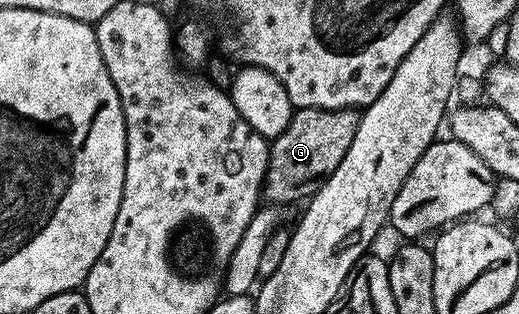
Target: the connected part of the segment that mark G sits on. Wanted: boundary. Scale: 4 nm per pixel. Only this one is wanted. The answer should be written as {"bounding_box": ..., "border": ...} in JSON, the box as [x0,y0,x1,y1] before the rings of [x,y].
{"bounding_box":[262,108,360,206],"border":[[[295,108],[287,129],[270,141],[262,199],[271,206],[284,206],[283,204],[291,204],[302,196],[310,197],[320,181],[337,170],[337,166],[341,166],[341,158],[345,158],[345,150],[349,150],[353,137],[357,134],[359,118],[360,113],[354,108]]]}

